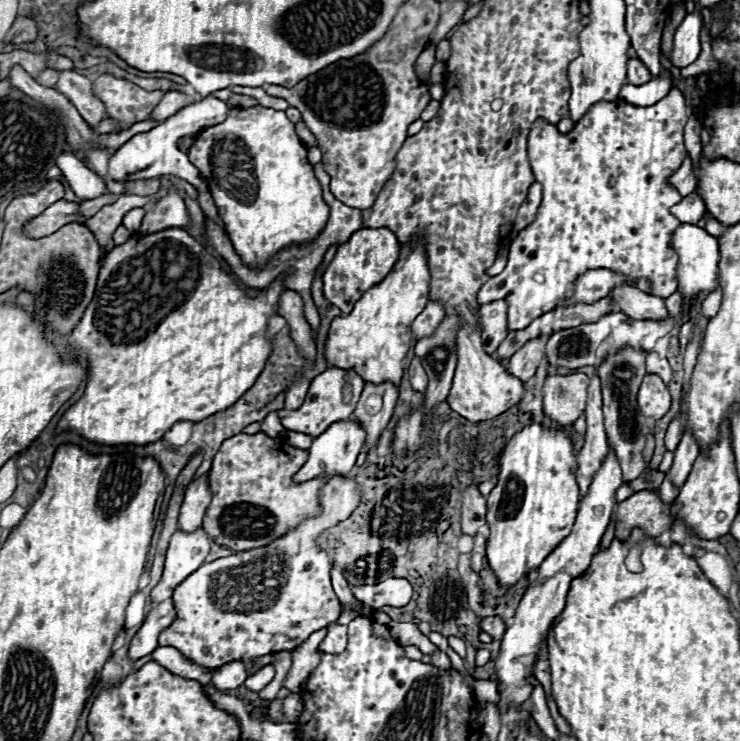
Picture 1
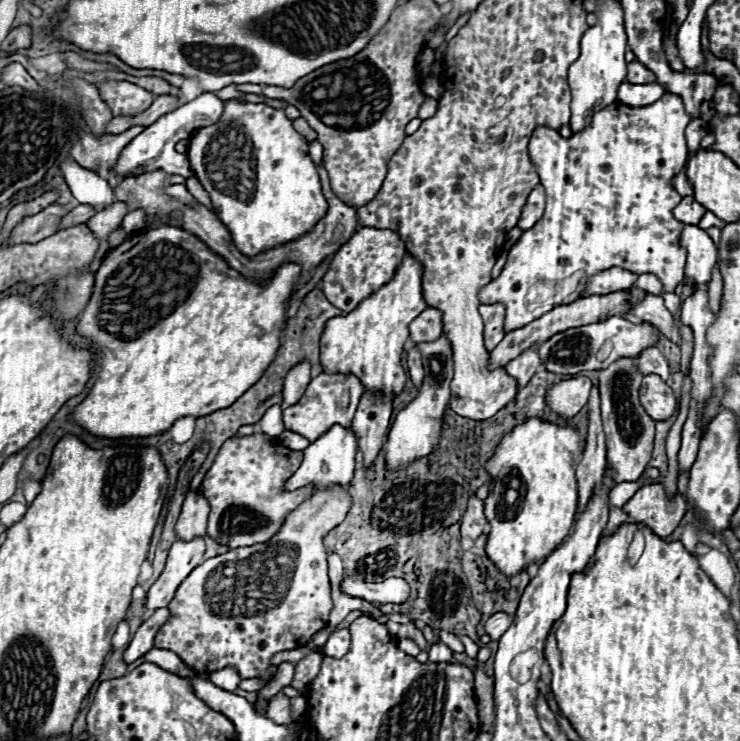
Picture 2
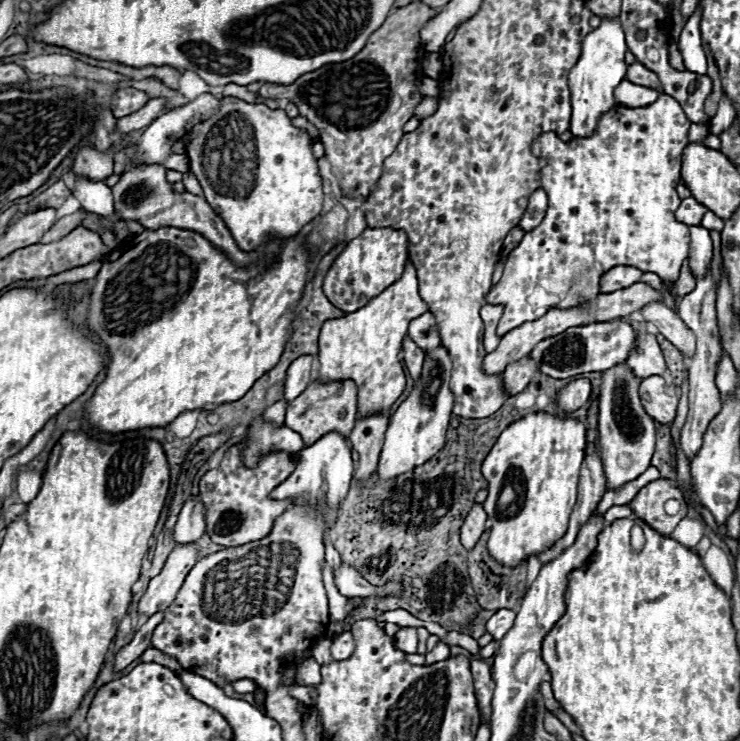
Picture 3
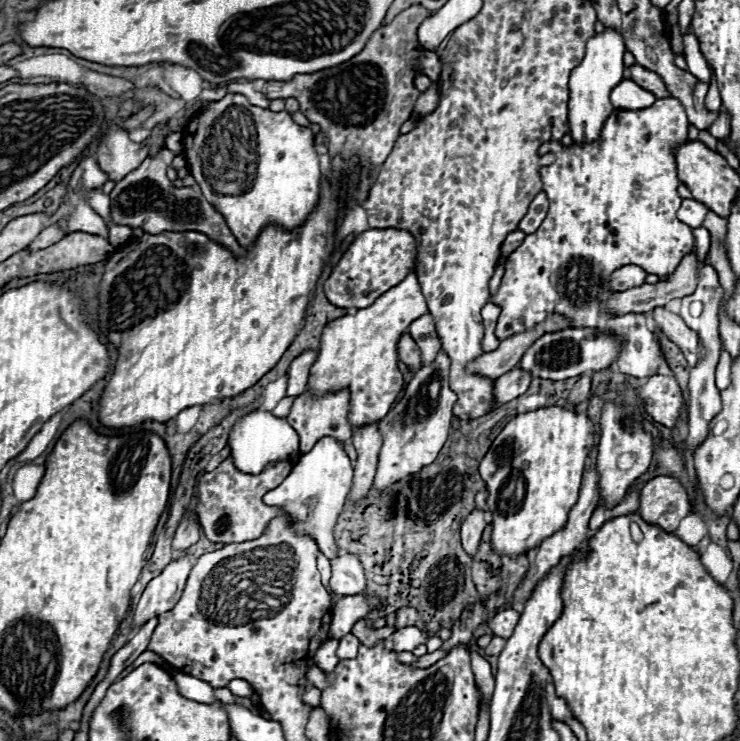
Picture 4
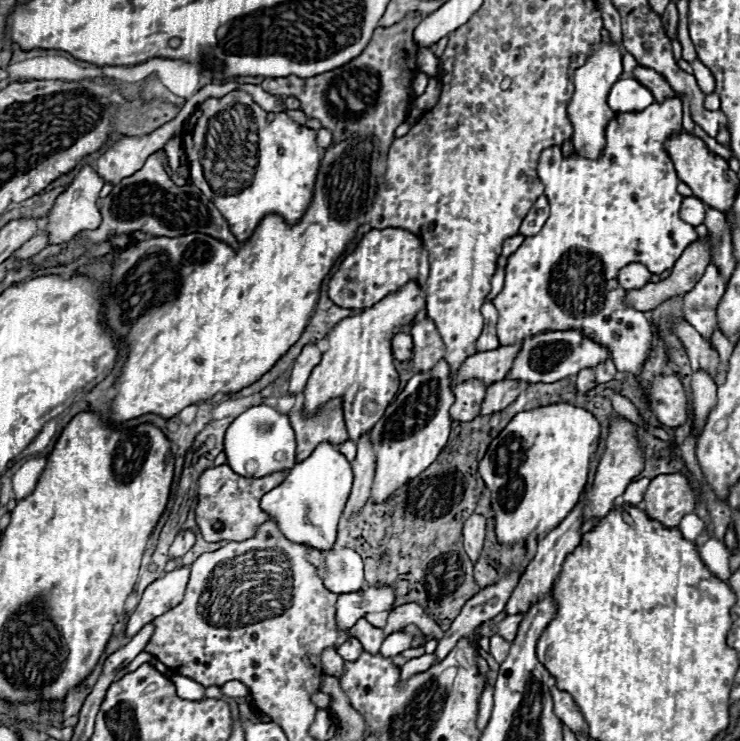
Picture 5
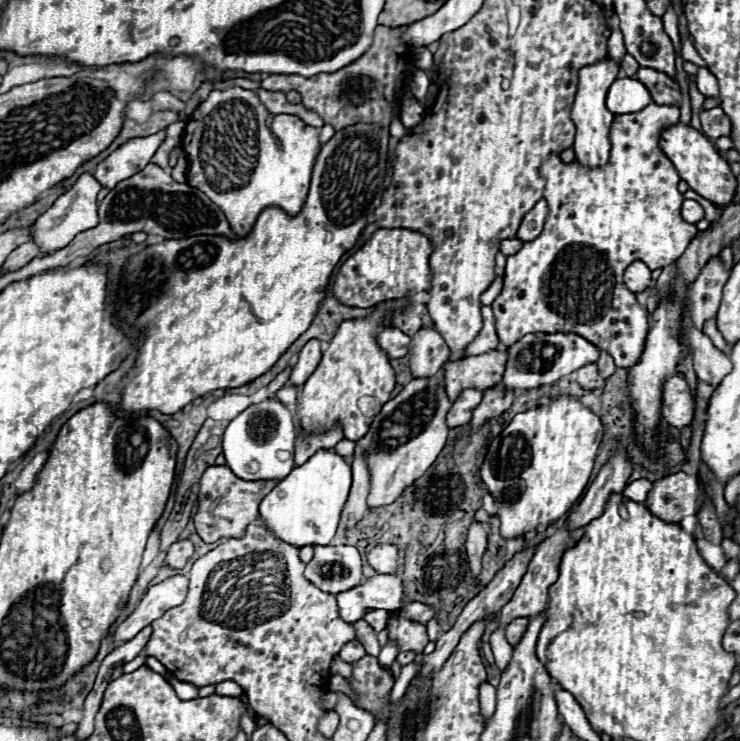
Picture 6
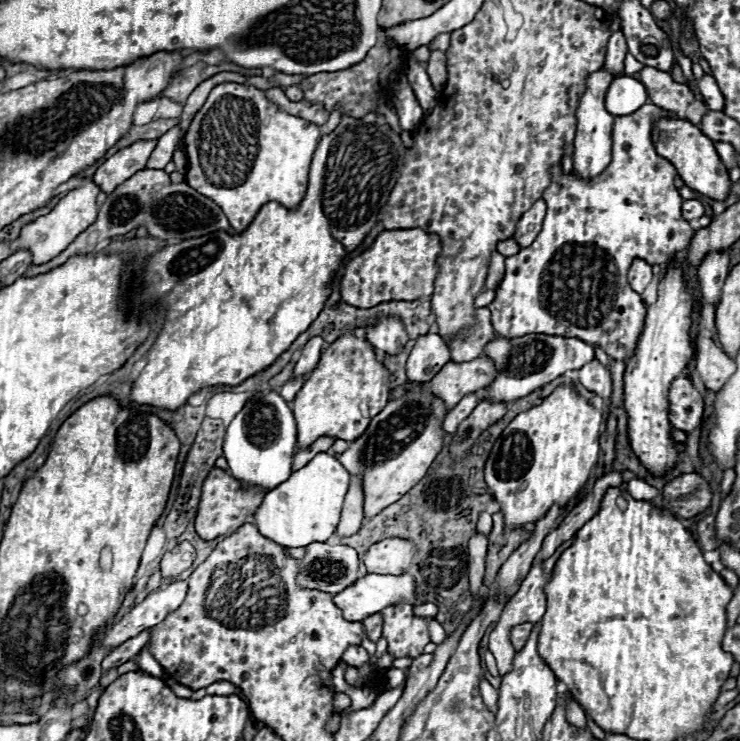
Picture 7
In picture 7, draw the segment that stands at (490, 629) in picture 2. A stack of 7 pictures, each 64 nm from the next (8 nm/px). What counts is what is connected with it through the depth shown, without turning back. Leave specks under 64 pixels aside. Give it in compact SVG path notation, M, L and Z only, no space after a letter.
M524 622L524 624L518 624L518 626L514 626L514 628L512 628L510 638L512 638L512 644L514 644L514 648L516 648L516 650L522 650L522 648L524 648L524 644L526 644L526 640L528 640L530 632L532 632L532 626L534 626L534 624Z

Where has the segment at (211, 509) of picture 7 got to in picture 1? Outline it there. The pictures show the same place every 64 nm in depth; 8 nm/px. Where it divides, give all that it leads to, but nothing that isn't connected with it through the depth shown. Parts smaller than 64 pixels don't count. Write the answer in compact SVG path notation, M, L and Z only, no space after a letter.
M264 432L228 438L214 456L208 472L212 504L204 516L204 532L216 544L240 552L268 546L268 542L274 542L304 518L320 514L318 490L326 484L326 478L302 484L292 482L292 474L300 470L306 458L306 450L292 448L284 438L270 438Z

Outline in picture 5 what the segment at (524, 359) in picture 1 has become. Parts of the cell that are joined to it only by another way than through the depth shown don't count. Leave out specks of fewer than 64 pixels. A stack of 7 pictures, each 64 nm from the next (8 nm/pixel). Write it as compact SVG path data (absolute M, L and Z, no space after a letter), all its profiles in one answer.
M508 378L502 380L502 382L496 382L492 386L488 386L486 388L486 398L484 398L482 406L480 406L480 414L478 416L490 416L494 412L504 410L524 390L526 390L526 384L524 382L512 382Z

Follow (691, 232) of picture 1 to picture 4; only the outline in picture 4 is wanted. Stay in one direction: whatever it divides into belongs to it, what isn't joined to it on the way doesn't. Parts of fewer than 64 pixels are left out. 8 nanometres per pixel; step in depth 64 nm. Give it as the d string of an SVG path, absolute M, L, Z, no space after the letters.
M700 226L700 228L694 228L694 236L696 236L694 250L696 250L696 254L700 254L700 260L706 260L708 250L710 250L710 234L704 226Z

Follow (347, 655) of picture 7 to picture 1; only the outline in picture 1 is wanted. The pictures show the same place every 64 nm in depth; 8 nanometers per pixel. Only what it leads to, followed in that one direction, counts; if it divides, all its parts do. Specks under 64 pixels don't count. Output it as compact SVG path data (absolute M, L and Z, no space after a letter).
M330 624L330 630L328 630L326 638L320 644L320 652L326 652L326 654L342 654L346 650L346 644L348 644L346 626Z

